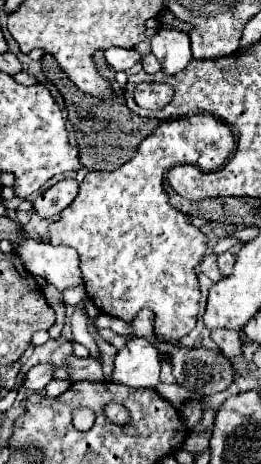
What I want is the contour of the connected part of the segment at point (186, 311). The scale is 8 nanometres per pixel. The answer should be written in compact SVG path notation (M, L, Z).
M208 113L186 115L172 121L162 121L158 129L140 143L136 155L120 169L90 171L84 177L78 197L60 213L58 221L50 223L50 243L68 245L78 251L86 293L102 313L130 323L142 307L148 307L156 315L158 329L176 327L176 341L194 329L200 299L196 265L206 255L208 239L204 233L200 233L200 229L188 223L184 213L170 207L168 195L162 189L162 181L164 173L180 163L196 165L202 171L216 171L226 163L234 147L236 137L228 123Z

